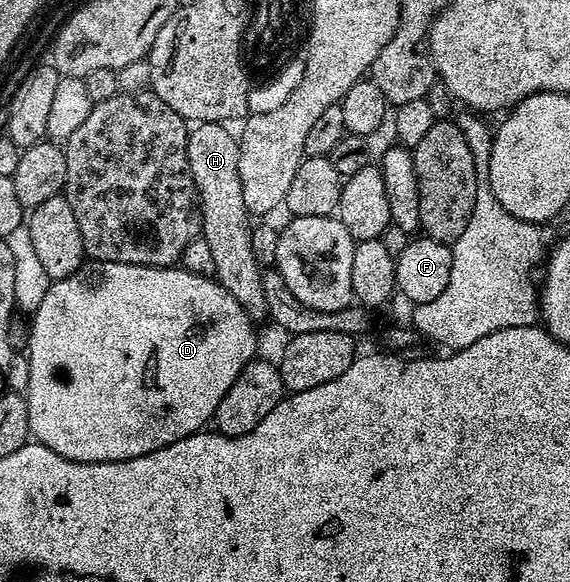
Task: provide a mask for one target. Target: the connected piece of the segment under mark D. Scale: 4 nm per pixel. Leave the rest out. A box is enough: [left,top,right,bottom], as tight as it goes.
[28,260,257,464]

